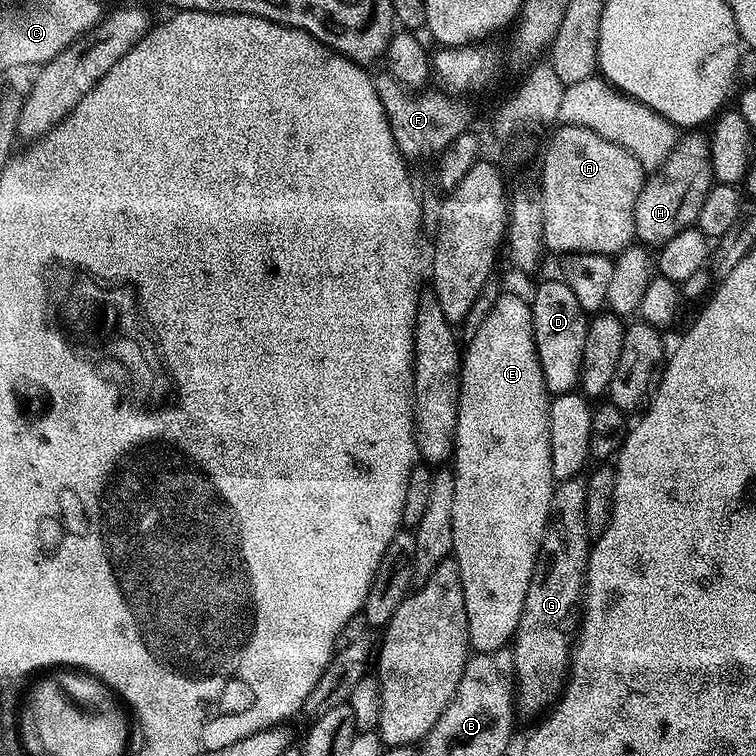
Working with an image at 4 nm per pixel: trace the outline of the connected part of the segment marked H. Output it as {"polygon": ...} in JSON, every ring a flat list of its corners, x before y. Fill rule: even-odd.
{"polygon":[[692,130,681,135,676,141,674,150,645,179,642,190,638,194,638,202,634,206,635,239,644,246,659,246,670,242,674,234,693,227,698,218,698,210,702,210,702,202,706,202,706,194,714,183,712,174,711,146,707,135,699,136,699,131]]}

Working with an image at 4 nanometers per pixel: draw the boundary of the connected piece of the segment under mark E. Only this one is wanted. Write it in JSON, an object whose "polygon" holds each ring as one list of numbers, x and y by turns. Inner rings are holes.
{"polygon":[[502,294,498,302,494,302,494,310,486,314,486,322,471,333,472,340,462,352,460,366,460,401,458,402,458,426,456,427,456,451,454,463,450,471,454,478,454,510,452,511,452,556,458,562,458,570,462,574,462,590,466,602,466,622,468,623,468,642,476,652,493,652,511,645,513,636,518,630,518,622,522,618,522,606,526,602,526,590,532,581,536,569,536,559,540,556,540,543,544,537,544,527,550,514,550,498,554,481,552,479,552,463,550,462,550,414,548,405,550,393,540,359,536,353,536,343,532,333,532,305,520,296]]}

